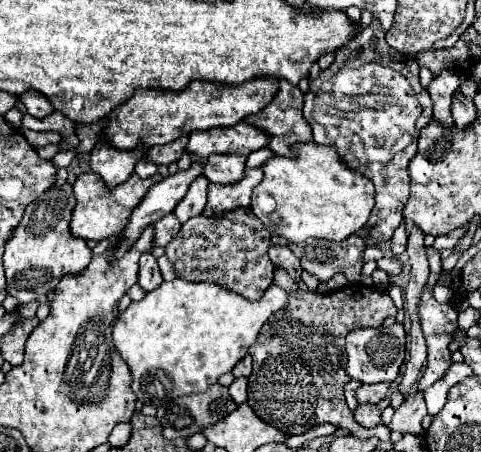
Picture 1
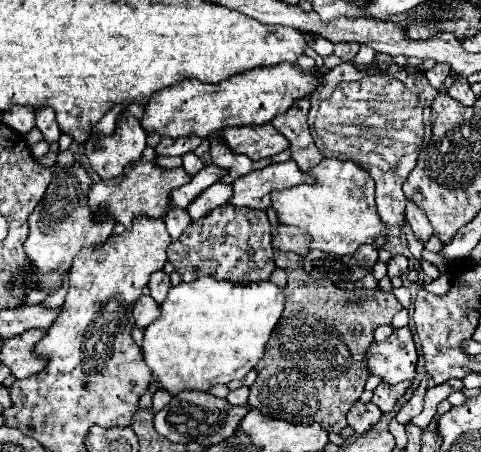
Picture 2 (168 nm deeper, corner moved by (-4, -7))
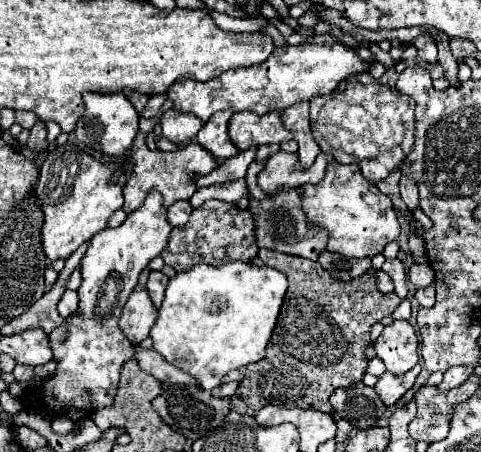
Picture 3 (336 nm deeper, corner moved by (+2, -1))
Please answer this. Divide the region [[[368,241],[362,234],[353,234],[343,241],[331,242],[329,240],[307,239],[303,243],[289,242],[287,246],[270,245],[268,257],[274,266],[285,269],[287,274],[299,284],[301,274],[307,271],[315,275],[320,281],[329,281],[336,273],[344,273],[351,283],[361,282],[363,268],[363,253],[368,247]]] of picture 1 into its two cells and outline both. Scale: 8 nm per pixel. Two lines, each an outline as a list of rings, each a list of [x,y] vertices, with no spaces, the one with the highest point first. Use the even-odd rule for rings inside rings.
[[[353,234],[343,241],[307,239],[303,243],[289,242],[290,249],[304,271],[320,281],[329,281],[336,273],[344,273],[351,283],[361,282],[363,253],[368,241],[362,234]]]
[[[270,245],[268,250],[268,257],[274,266],[285,269],[287,274],[295,280],[295,283],[299,284],[301,281],[301,274],[304,269],[301,267],[301,262],[297,260],[294,253],[287,248],[287,246]]]

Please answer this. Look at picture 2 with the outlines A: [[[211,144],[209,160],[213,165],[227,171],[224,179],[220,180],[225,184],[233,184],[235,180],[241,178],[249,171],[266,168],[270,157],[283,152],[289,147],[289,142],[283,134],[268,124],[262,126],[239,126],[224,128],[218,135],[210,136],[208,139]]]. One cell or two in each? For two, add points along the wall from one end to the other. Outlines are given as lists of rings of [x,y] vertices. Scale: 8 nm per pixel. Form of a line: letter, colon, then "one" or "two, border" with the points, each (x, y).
A: two, border (218, 134), (219, 138), (236, 153), (247, 155), (254, 160), (262, 158), (268, 160)

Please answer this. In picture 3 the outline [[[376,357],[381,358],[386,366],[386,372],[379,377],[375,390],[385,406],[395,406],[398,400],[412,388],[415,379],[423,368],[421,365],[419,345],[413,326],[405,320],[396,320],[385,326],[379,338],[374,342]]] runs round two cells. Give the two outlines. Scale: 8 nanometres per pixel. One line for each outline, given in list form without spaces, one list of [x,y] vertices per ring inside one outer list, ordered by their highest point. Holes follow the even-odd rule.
[[[396,320],[385,326],[374,342],[374,350],[376,357],[384,362],[386,371],[396,376],[403,376],[421,364],[415,330],[405,320]]]
[[[418,364],[403,376],[396,376],[396,374],[386,371],[379,377],[375,390],[385,406],[392,407],[397,404],[405,392],[415,384],[415,379],[417,379],[422,368],[422,365]]]

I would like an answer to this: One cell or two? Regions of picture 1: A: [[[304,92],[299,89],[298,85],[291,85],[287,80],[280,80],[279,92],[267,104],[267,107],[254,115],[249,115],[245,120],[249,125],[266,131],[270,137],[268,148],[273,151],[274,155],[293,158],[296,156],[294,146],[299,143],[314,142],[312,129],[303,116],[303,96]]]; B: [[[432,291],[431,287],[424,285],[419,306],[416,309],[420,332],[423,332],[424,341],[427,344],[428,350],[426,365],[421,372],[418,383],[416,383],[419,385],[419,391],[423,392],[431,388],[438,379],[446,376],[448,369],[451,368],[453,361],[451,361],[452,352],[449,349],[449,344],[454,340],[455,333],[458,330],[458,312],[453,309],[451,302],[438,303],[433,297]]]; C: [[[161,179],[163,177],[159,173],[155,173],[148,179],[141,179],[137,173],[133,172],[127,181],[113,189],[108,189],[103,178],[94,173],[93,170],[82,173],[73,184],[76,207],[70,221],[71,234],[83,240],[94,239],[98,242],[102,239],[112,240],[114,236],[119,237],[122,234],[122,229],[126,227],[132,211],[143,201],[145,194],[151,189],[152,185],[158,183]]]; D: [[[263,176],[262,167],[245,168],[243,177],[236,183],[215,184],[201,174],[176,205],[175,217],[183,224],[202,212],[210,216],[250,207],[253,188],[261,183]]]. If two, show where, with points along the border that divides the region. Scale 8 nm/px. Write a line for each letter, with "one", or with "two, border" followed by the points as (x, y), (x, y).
A: one
B: one
C: one
D: two, border (209, 182), (206, 203), (203, 207), (204, 211)

